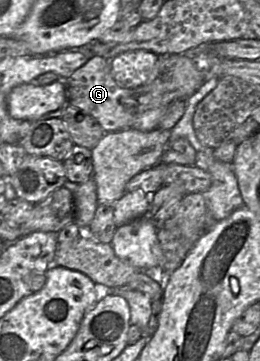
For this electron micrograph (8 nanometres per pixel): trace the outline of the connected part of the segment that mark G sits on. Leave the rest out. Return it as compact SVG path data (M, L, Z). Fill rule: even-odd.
M184 54L158 55L149 82L133 89L123 88L112 76L110 60L92 55L71 76L62 80L67 90L67 104L94 117L106 133L131 128L137 118L148 110L188 99L204 84L206 76L193 59Z

